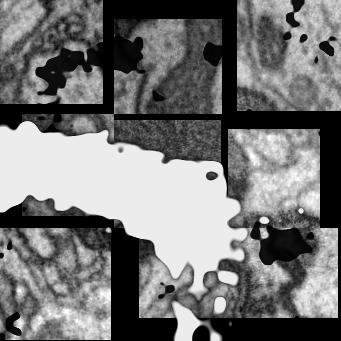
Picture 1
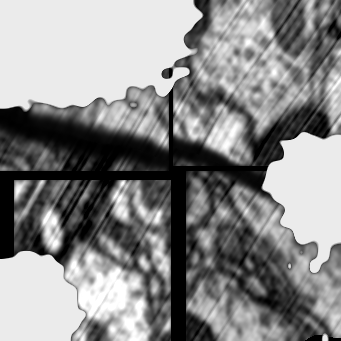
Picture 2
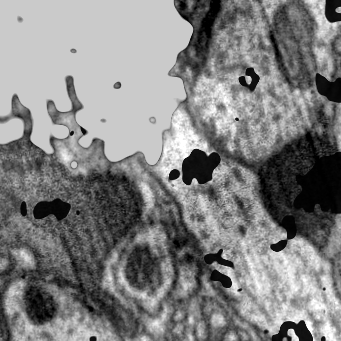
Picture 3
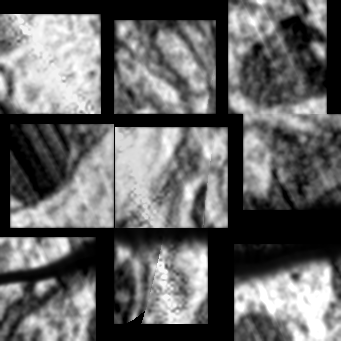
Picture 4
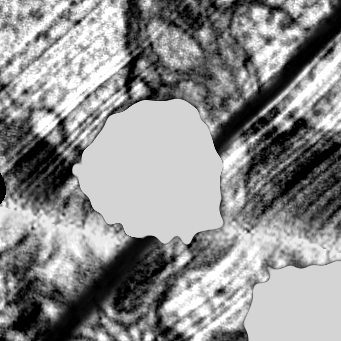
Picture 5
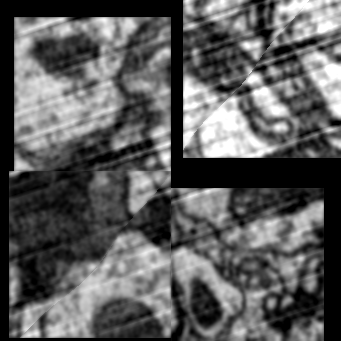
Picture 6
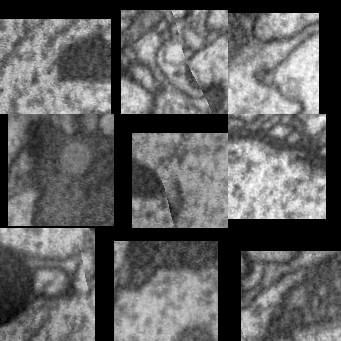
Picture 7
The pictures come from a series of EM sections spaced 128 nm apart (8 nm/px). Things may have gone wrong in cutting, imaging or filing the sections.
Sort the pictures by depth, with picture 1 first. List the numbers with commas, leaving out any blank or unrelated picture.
1, 2, 3, 4, 5, 6, 7

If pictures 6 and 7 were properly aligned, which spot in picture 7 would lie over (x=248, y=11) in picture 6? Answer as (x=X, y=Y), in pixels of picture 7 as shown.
(x=266, y=262)

